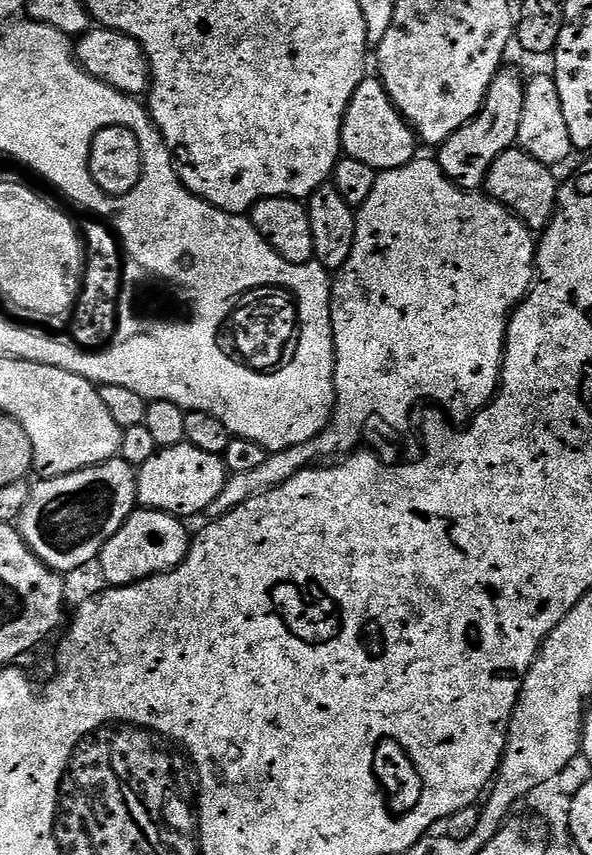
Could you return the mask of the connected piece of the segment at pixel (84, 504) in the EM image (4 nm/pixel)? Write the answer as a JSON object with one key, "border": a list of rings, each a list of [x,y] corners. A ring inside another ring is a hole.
{"border":[[[113,458],[65,476],[37,479],[38,482],[32,484],[30,502],[26,510],[22,510],[18,521],[18,531],[28,543],[28,549],[45,566],[61,574],[76,572],[86,567],[91,560],[93,563],[106,542],[110,542],[110,538],[114,538],[114,534],[118,534],[118,530],[128,521],[128,515],[137,511],[136,474],[137,469],[131,468],[125,460]]]}

